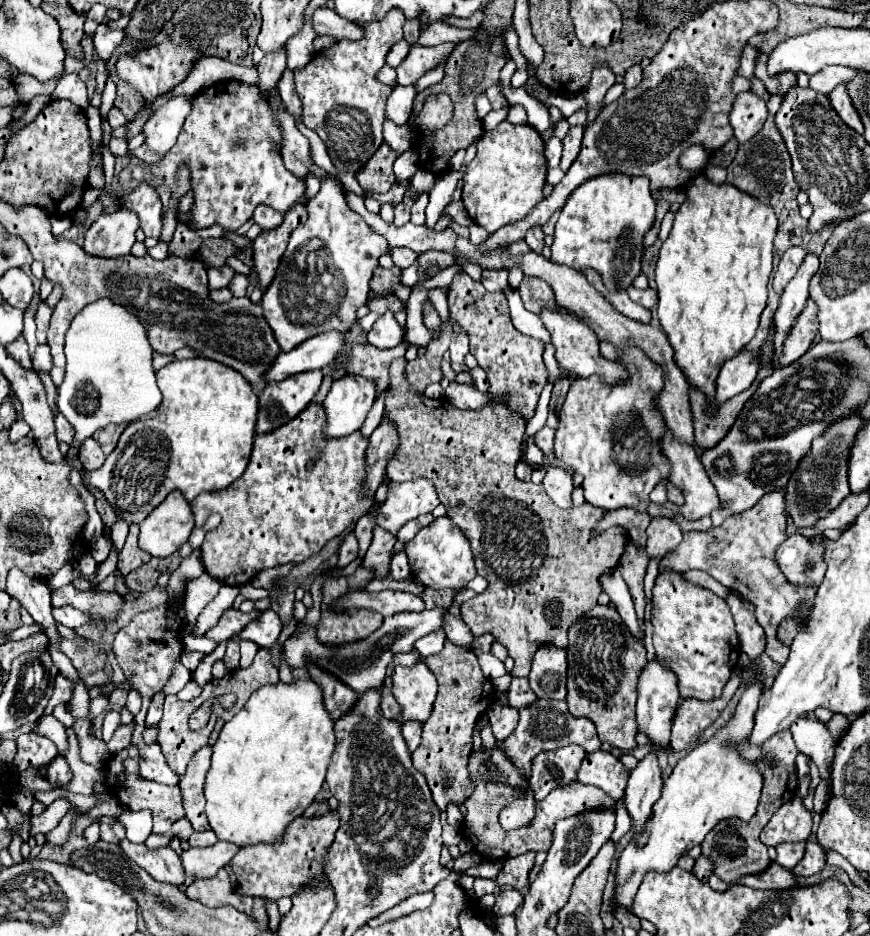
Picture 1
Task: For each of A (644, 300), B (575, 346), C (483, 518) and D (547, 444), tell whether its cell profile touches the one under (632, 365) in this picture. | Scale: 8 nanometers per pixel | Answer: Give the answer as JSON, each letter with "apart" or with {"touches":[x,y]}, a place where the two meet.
{"A":"apart","B":{"touches":[603,379]},"C":{"touches":[597,506]},"D":{"touches":[553,445]}}

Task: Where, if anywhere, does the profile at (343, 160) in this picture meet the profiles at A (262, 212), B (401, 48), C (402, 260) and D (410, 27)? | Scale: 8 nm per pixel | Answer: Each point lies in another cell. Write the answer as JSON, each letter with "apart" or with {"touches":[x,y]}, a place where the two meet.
{"A":"apart","B":{"touches":[389,49]},"C":"apart","D":{"touches":[402,27]}}

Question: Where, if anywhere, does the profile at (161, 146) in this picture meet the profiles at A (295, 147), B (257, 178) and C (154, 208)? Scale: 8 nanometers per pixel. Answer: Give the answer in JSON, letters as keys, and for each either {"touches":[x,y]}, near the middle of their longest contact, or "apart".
{"A":"apart","B":{"touches":[181,127]},"C":"apart"}

